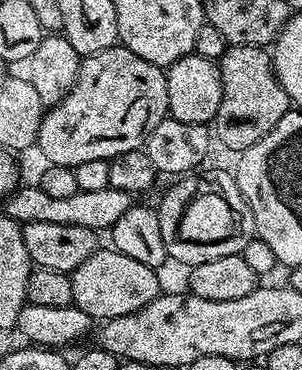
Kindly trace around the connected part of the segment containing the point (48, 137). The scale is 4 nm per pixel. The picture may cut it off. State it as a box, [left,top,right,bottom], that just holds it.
[37,43,168,167]

